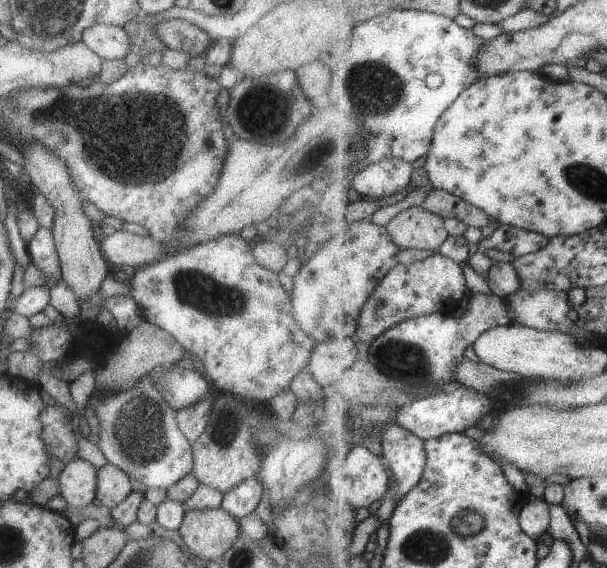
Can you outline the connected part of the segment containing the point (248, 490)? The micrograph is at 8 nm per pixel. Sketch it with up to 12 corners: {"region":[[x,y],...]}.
{"region":[[247,478],[225,492],[221,507],[237,519],[256,510],[261,482]]}

